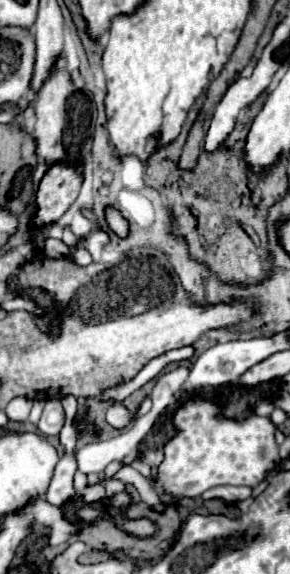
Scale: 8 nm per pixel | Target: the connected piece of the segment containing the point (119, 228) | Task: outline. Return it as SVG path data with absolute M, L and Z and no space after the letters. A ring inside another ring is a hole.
M106 206L106 208L104 208L104 216L106 216L106 224L108 224L108 228L110 228L116 236L120 236L120 238L126 238L126 236L128 236L128 232L130 232L128 220L126 220L116 208Z

